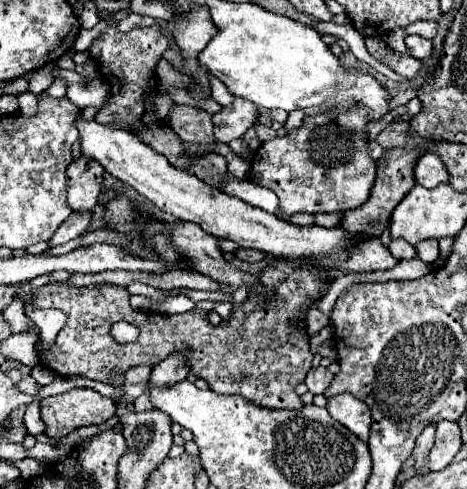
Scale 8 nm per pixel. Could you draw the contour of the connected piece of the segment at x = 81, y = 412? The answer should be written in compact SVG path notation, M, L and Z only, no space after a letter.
M73 388L41 400L41 420L49 438L63 438L81 426L103 424L115 416L115 410L117 402L113 398L101 396L91 388Z

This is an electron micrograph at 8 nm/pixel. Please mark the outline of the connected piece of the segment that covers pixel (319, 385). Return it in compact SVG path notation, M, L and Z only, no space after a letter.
M319 366L319 368L313 368L313 370L307 374L305 384L307 384L307 388L309 388L311 394L323 394L323 392L329 388L331 380L333 380L333 374L331 374L327 368Z

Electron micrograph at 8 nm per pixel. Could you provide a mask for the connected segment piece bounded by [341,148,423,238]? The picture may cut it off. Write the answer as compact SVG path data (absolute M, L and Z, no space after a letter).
M391 148L383 154L383 158L377 162L377 180L375 186L371 190L369 200L359 206L357 210L347 210L343 212L343 222L341 228L349 230L351 234L361 234L365 238L373 238L373 236L381 236L383 230L389 228L389 218L393 208L401 202L401 198L415 186L415 178L413 178L413 168L417 158L423 154L423 150L407 150L407 148Z

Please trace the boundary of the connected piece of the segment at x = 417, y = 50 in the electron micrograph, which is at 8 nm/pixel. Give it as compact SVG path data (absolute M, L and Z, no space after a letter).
M407 36L405 44L409 48L409 54L413 58L417 58L417 60L427 60L431 56L431 50L433 50L433 42L431 40L425 40L421 36Z

